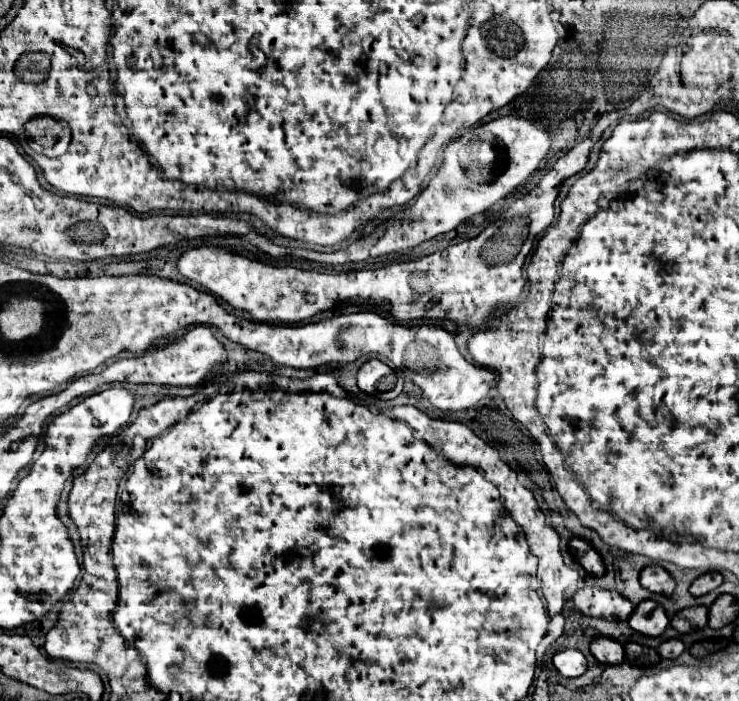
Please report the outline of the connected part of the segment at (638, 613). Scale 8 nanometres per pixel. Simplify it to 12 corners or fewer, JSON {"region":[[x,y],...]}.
{"region":[[653,600],[641,602],[629,626],[649,638],[669,626],[665,610]]}

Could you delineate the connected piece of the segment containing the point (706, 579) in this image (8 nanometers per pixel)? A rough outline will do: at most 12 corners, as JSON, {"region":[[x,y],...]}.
{"region":[[707,572],[691,584],[695,598],[721,586],[719,572]]}

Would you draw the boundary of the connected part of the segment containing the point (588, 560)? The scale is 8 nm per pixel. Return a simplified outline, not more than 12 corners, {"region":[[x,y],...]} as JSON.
{"region":[[597,550],[577,558],[591,576],[603,576],[603,562]]}

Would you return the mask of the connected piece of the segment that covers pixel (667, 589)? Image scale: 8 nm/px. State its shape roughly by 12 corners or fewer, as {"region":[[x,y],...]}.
{"region":[[647,566],[641,586],[671,596],[675,580],[661,566]]}

